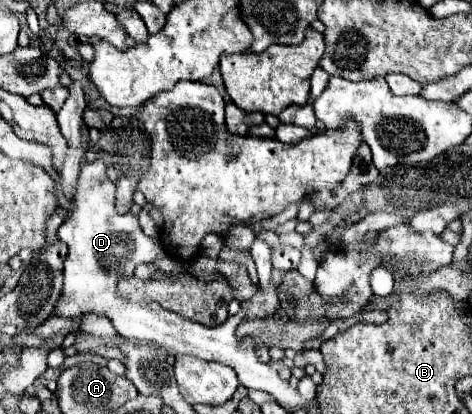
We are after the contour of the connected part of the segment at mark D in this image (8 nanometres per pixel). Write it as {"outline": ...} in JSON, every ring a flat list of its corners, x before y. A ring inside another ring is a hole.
{"outline":[[103,160,85,162,81,166,75,204,77,204,77,208,73,212,69,212,69,220,63,222,59,232,57,232,59,240,63,240,69,246,69,254,65,258,65,286,63,286,61,298,55,306,55,316,73,318,73,316,79,316,79,314,85,314,85,312,109,316,109,302,113,302,113,294,119,294,117,292,119,276,133,274,135,266,141,264,141,262,153,262,155,258,163,258,165,250,159,242,147,238,141,232,141,226,139,226,135,216,131,216,131,214,119,216,115,212,115,184,107,178]]}

